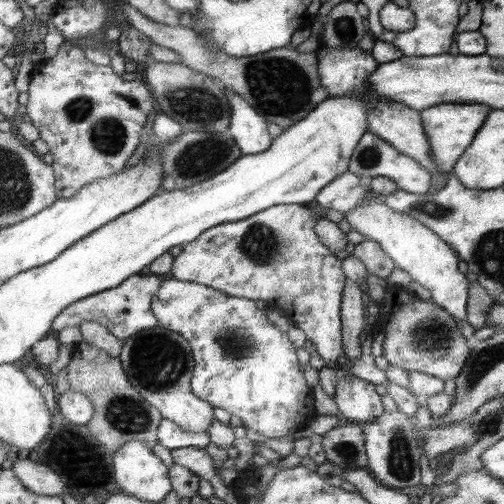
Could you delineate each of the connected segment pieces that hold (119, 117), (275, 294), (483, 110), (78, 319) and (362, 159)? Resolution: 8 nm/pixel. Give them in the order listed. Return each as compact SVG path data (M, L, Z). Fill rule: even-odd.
M63 42L55 58L37 64L29 94L31 100L27 104L27 114L31 122L41 130L41 140L45 140L51 148L59 198L73 198L91 182L121 172L125 160L135 152L139 144L139 132L143 126L147 126L147 114L155 112L155 98L145 82L121 80L121 76L115 74L111 66L93 64L85 56L85 50L73 46L71 42Z
M281 204L253 218L241 222L227 222L205 230L197 242L189 242L173 258L171 276L183 282L197 282L215 288L227 296L275 302L277 308L285 310L289 320L295 322L315 346L325 362L325 368L335 370L335 394L333 402L337 412L343 416L339 424L353 422L353 426L369 426L383 414L381 398L375 386L353 376L351 372L337 370L339 356L343 350L343 324L341 324L341 298L345 288L343 262L335 258L313 230L311 206Z
M437 104L431 106L429 110L427 108L421 110L419 114L421 114L425 138L429 142L429 152L435 164L433 170L447 174L453 170L461 154L465 154L465 150L473 144L473 138L485 124L485 118L491 114L491 108L483 104Z
M135 274L135 276L127 278L121 286L117 286L113 290L105 290L105 292L95 294L91 298L85 298L81 302L73 302L69 308L65 308L61 312L61 316L57 316L57 320L53 324L53 330L55 330L55 334L59 334L65 328L81 328L83 322L97 322L109 334L113 334L121 342L125 342L131 336L135 336L135 332L157 328L159 324L151 314L151 302L157 296L157 290L161 288L161 282L163 282L161 276Z
M365 132L365 136L359 140L359 146L353 152L353 158L349 162L349 172L355 176L361 176L361 180L365 184L369 184L369 180L381 176L387 180L393 180L397 190L403 190L407 194L417 194L423 196L429 192L431 188L431 172L427 168L423 168L415 158L405 156L403 152L399 152L397 148L393 148L391 144L387 144L385 140L377 138L375 134Z

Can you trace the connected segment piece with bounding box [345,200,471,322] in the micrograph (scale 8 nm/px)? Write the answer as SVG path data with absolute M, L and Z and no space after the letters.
M377 200L369 202L369 206L363 206L361 210L353 210L353 214L347 214L345 228L351 228L363 234L367 240L381 244L381 248L385 248L393 264L397 264L397 270L407 272L413 282L429 290L431 302L447 310L449 316L453 316L453 320L459 322L467 318L471 284L465 280L465 272L459 270L461 258L457 256L457 252L453 252L453 248L449 248L449 244L445 244L445 240L439 240L439 236L433 234L429 228L421 226L417 220L409 216L399 216L391 212Z

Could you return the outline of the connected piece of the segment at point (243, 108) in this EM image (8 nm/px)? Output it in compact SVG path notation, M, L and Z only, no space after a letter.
M225 92L231 104L231 126L229 134L233 134L237 146L241 146L243 156L265 154L273 140L267 134L267 120L253 108L245 98L235 92Z

